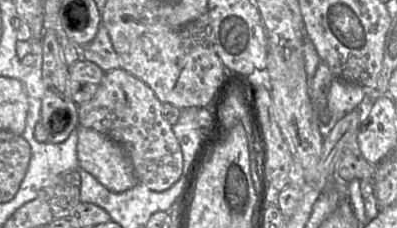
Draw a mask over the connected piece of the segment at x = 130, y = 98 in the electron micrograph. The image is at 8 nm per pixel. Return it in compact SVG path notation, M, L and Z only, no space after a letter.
M122 68L104 73L94 96L78 105L78 124L93 129L117 144L127 153L138 182L151 191L161 192L174 185L183 174L183 156L172 126L164 119L162 103L151 88Z

